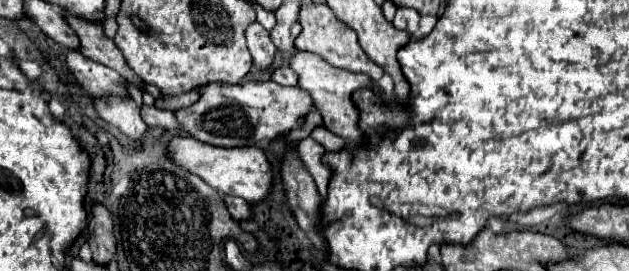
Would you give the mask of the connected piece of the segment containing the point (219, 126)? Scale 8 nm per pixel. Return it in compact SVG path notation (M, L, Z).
M275 81L247 83L205 83L197 85L199 99L191 107L177 109L181 129L201 143L217 147L247 147L261 139L275 139L297 125L313 107L311 97L301 87L283 87Z

